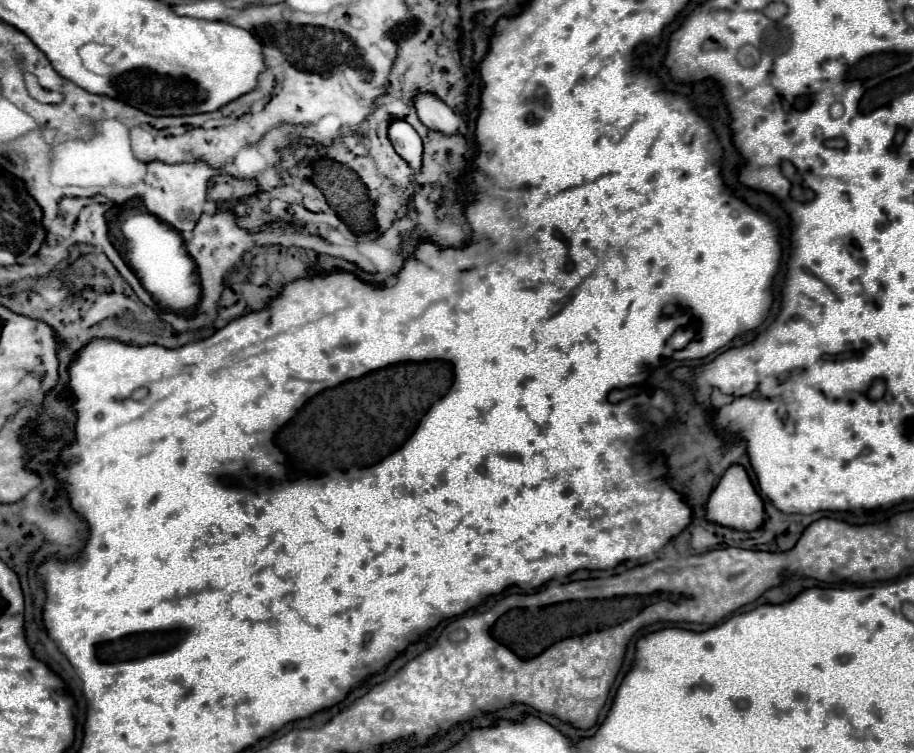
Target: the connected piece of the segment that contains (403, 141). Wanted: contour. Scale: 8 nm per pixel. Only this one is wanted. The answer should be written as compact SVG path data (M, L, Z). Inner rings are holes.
M392 119L388 125L388 139L392 141L392 147L396 149L396 153L408 161L410 167L418 169L422 165L420 155L422 155L422 141L418 137L418 133L412 129L412 125L408 125L402 119Z

